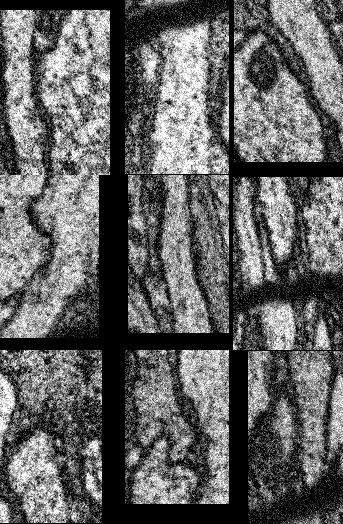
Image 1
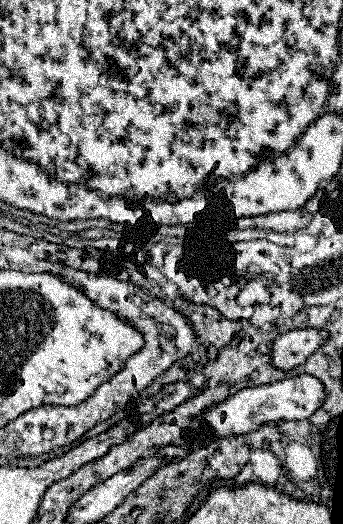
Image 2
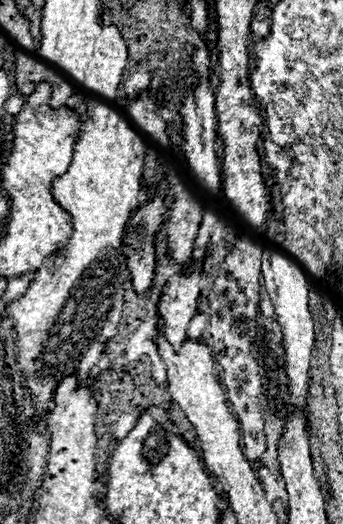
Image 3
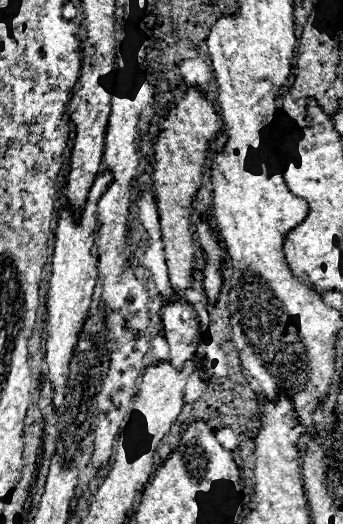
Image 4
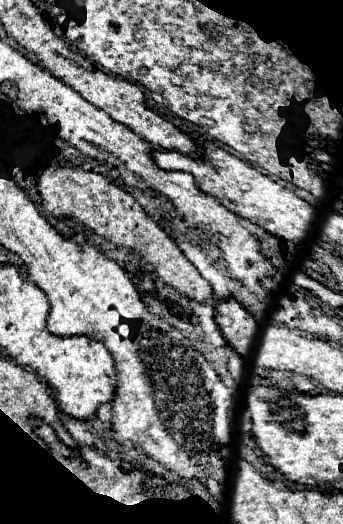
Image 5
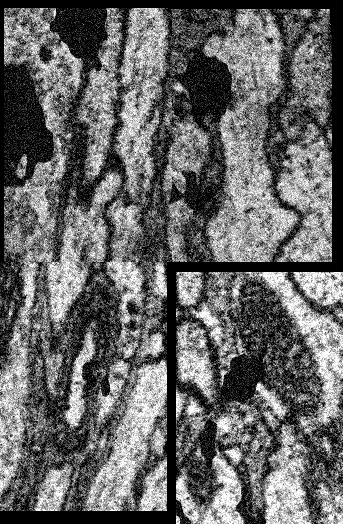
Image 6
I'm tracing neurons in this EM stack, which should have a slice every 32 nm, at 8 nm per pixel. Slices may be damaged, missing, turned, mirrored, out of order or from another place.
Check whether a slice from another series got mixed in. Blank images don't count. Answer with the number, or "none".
2

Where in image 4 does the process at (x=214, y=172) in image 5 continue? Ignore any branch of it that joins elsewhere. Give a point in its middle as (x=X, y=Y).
(x=72, y=279)

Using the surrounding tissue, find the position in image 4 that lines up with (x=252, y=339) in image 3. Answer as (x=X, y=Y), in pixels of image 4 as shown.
(x=103, y=357)

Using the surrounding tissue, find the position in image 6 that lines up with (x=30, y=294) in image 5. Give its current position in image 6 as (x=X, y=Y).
(x=283, y=179)

